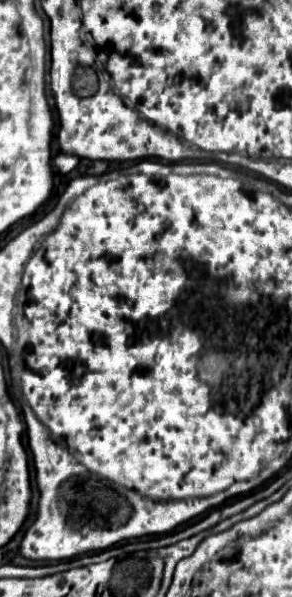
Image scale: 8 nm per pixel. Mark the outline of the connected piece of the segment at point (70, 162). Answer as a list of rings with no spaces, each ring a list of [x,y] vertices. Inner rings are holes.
[[[60,153],[60,155],[56,155],[56,159],[54,159],[54,167],[58,167],[58,171],[60,171],[62,175],[70,173],[76,165],[78,165],[78,157],[74,157],[74,155]]]

